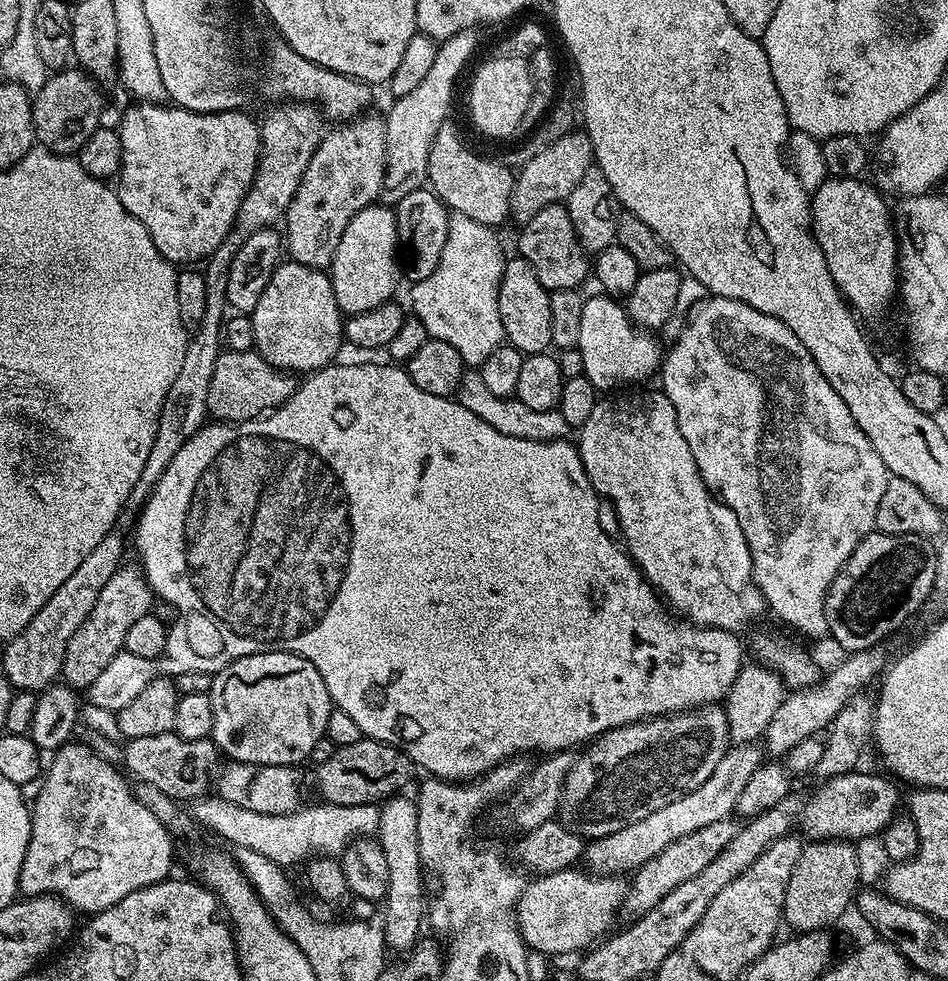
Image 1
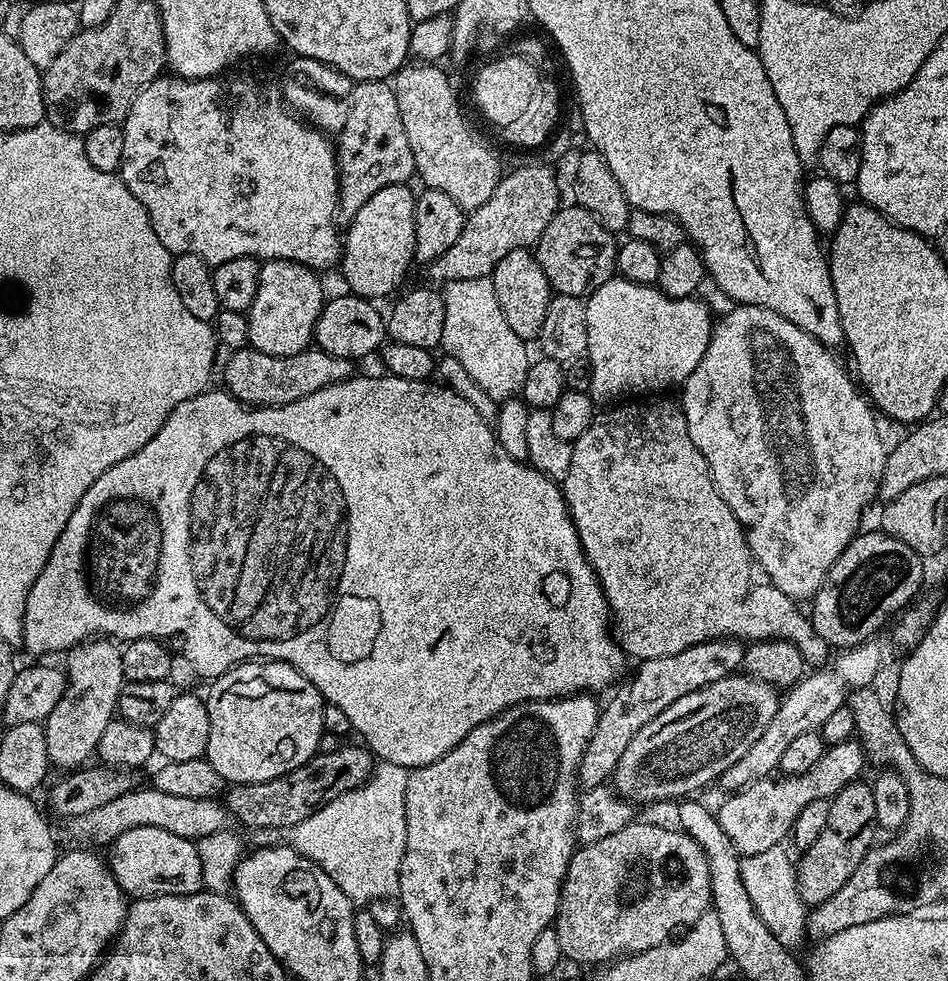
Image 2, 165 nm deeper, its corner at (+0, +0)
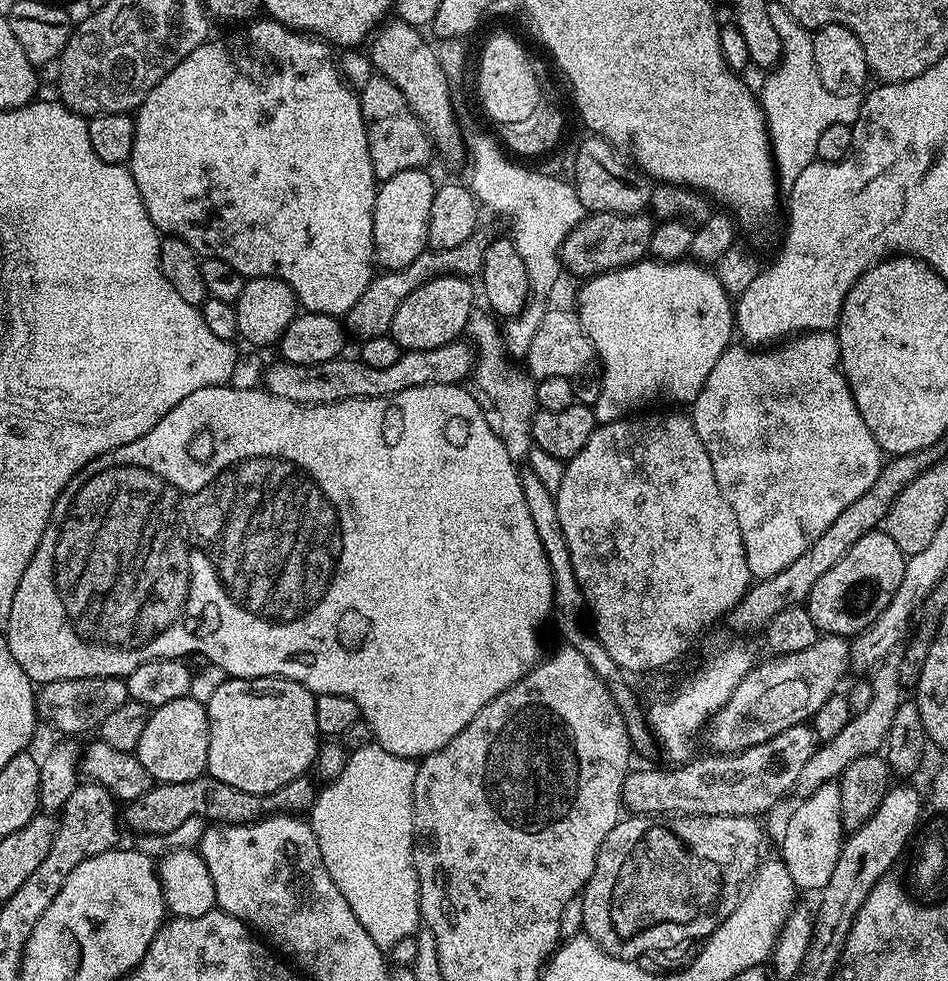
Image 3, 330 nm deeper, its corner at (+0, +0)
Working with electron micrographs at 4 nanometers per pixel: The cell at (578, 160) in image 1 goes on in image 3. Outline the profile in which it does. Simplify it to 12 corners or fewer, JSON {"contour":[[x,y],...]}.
{"contour":[[485,241],[425,250],[373,275],[350,306],[347,331],[387,336],[398,306],[439,276],[479,277]]}

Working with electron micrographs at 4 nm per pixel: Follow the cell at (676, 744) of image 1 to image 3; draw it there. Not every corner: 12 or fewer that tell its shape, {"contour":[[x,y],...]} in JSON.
{"contour":[[821,635],[744,675],[710,717],[716,754],[811,721],[850,668]]}

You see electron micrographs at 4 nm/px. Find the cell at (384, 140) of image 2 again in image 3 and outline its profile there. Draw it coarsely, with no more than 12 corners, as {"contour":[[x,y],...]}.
{"contour":[[374,74],[359,89],[377,181],[427,169],[428,130],[402,90]]}

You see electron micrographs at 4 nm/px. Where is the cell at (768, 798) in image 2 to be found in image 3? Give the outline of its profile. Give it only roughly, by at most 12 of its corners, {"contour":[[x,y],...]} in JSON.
{"contour":[[903,651],[871,669],[874,698],[800,775],[801,797],[879,753],[902,699]]}

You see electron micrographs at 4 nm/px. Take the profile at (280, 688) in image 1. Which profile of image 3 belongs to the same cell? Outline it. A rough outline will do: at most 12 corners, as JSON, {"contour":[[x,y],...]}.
{"contour":[[224,678],[206,700],[208,771],[265,796],[322,743],[316,696]]}

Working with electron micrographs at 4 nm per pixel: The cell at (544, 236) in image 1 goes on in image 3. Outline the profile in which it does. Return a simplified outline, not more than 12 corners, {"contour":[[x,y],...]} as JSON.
{"contour":[[647,211],[585,215],[562,242],[563,271],[613,272],[648,256]]}

